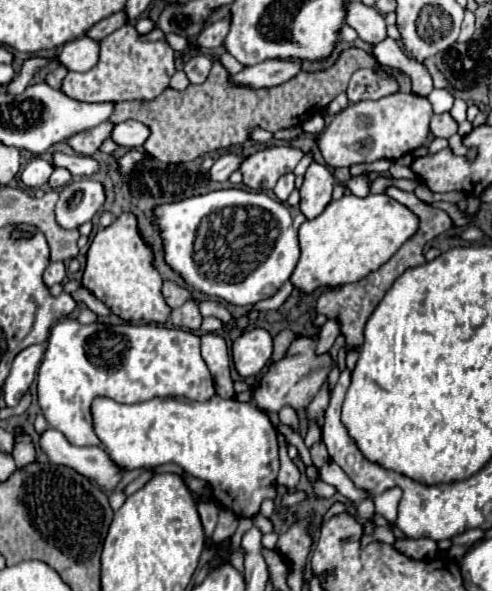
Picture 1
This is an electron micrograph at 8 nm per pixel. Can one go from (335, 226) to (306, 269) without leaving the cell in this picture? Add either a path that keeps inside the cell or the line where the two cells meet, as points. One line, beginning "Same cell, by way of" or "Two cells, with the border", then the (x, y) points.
Same cell, by way of (326, 250)

